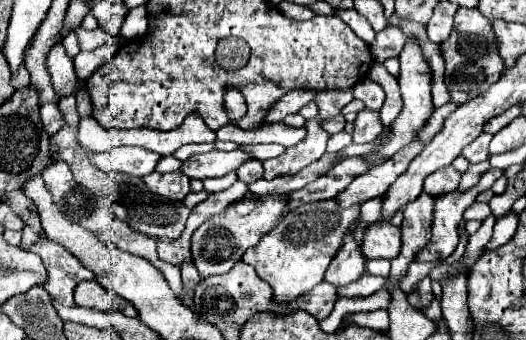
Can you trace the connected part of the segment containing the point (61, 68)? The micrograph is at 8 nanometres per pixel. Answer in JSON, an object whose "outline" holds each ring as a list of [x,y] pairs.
{"outline":[[[59,43],[47,55],[47,71],[53,79],[53,87],[59,97],[67,97],[75,93],[77,75],[73,69],[73,59],[65,53],[65,47]]]}

